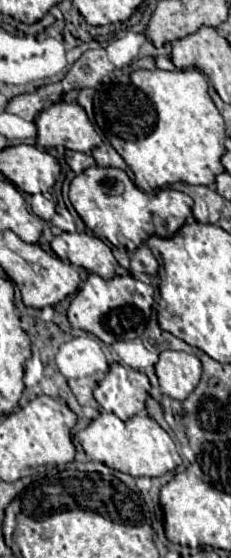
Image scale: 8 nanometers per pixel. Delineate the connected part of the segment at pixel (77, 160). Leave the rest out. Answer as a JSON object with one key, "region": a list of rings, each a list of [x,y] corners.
{"region":[[[67,150],[65,160],[67,160],[67,164],[71,166],[71,170],[73,170],[75,174],[79,174],[79,172],[83,172],[83,170],[87,170],[89,166],[95,164],[95,160],[93,160],[89,154],[75,152],[75,150]]]}

